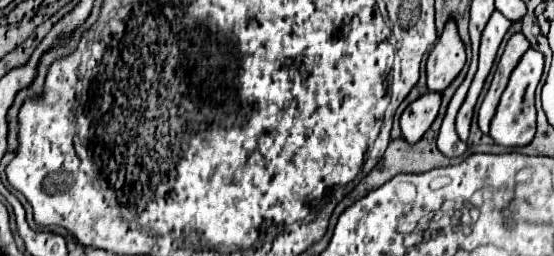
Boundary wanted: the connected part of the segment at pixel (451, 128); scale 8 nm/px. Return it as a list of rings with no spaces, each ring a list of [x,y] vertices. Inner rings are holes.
[[[465,78],[465,82],[459,86],[459,90],[453,94],[449,106],[447,106],[447,112],[445,112],[445,118],[443,118],[443,124],[441,124],[441,132],[437,136],[437,146],[439,150],[447,156],[447,158],[455,158],[455,156],[461,156],[465,150],[467,150],[467,144],[463,140],[459,140],[457,132],[455,132],[455,116],[457,116],[457,110],[461,106],[461,102],[465,100],[465,94],[467,94],[467,88],[469,88],[469,78]]]

